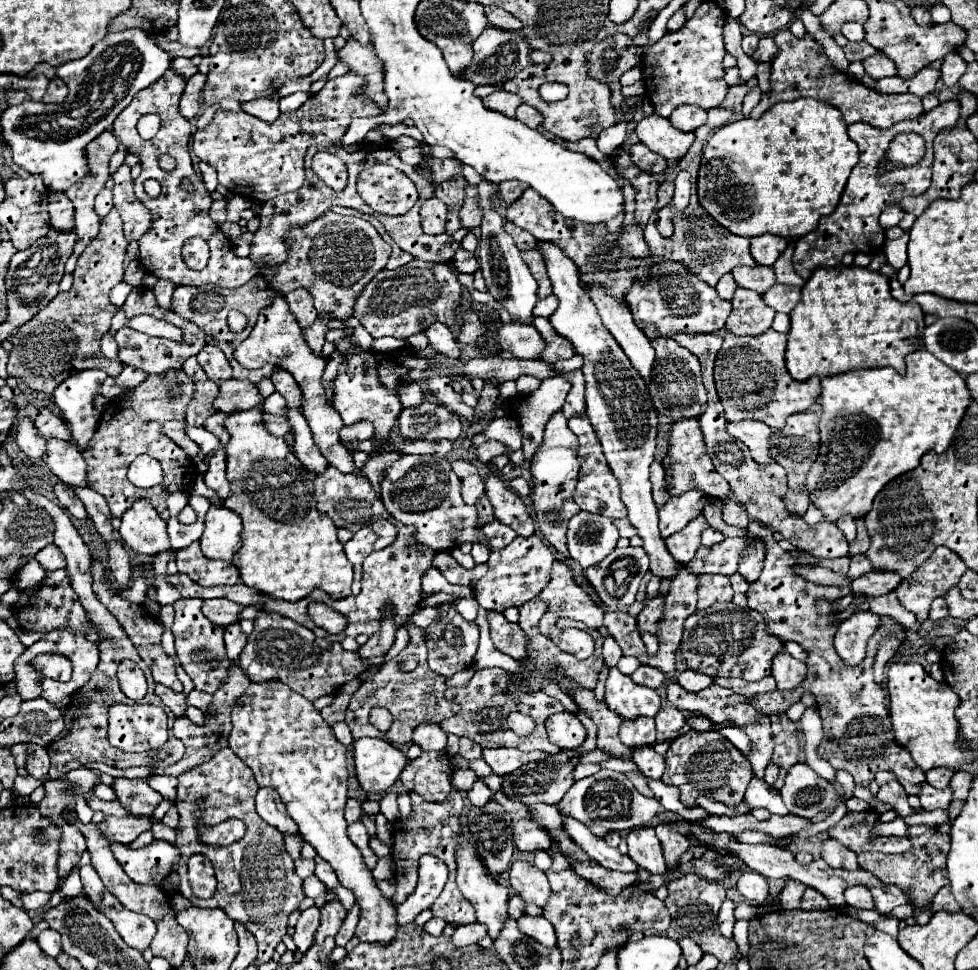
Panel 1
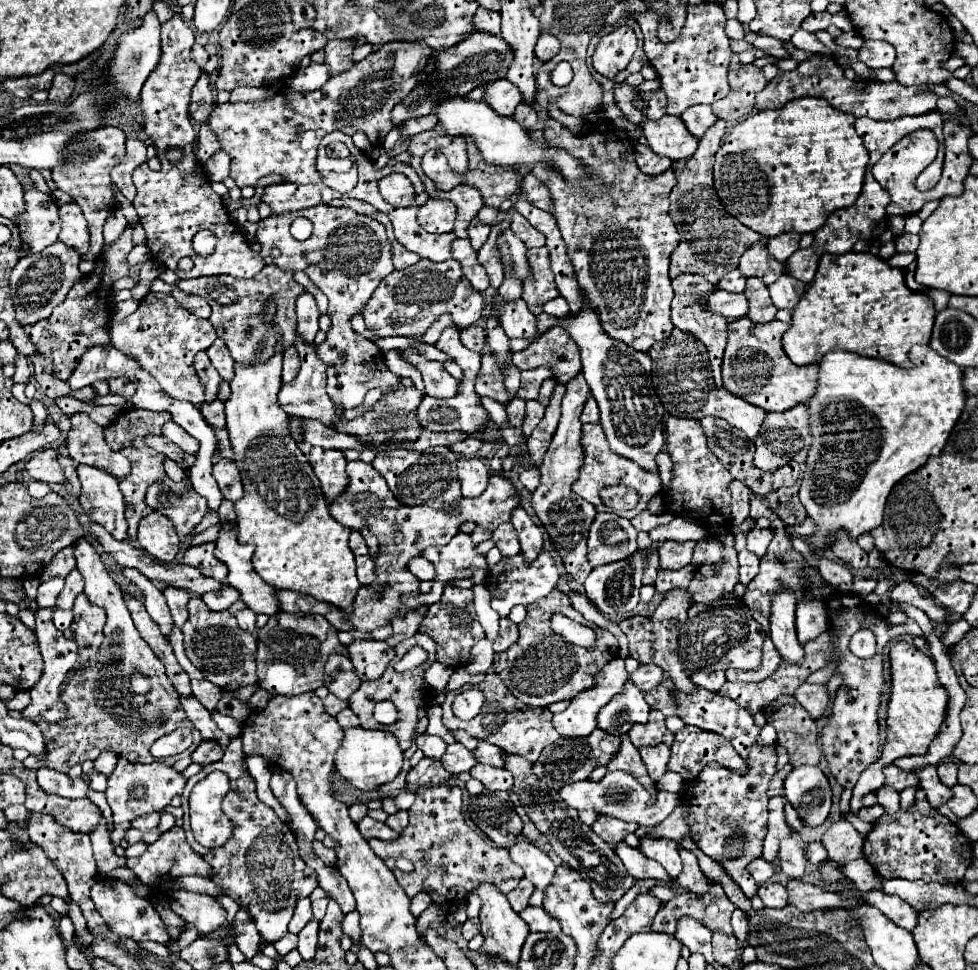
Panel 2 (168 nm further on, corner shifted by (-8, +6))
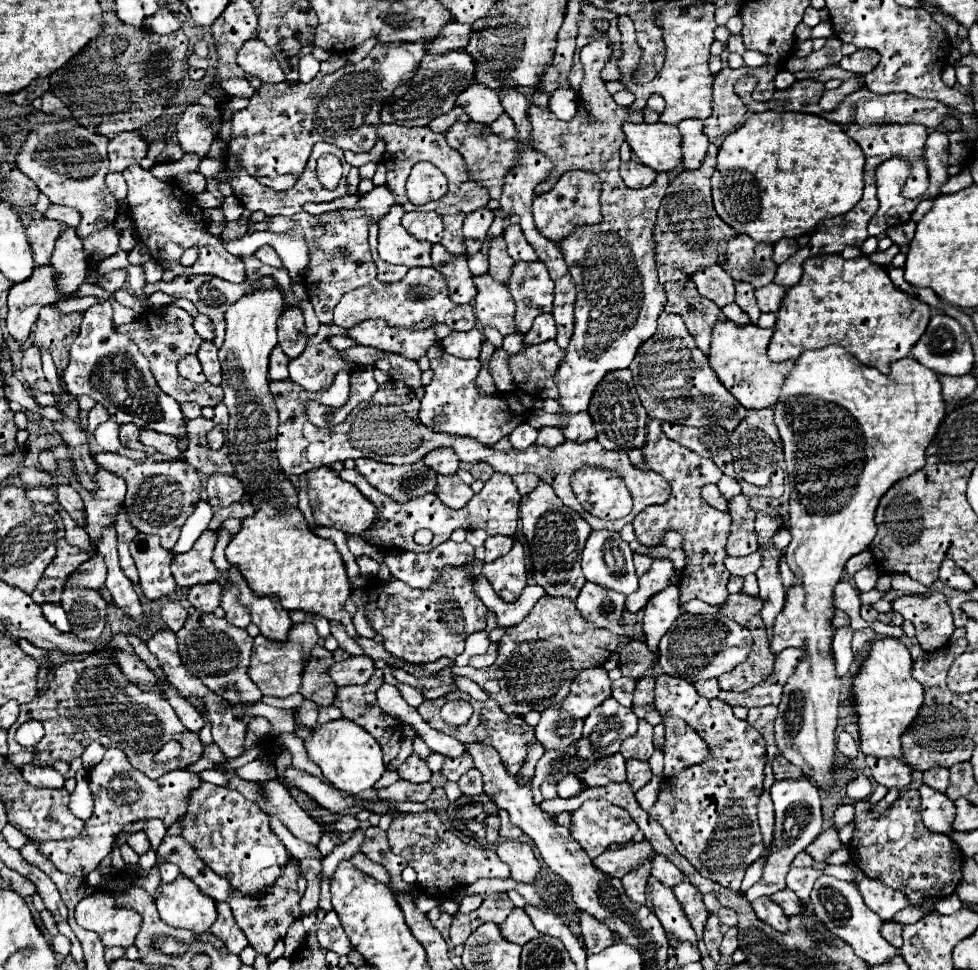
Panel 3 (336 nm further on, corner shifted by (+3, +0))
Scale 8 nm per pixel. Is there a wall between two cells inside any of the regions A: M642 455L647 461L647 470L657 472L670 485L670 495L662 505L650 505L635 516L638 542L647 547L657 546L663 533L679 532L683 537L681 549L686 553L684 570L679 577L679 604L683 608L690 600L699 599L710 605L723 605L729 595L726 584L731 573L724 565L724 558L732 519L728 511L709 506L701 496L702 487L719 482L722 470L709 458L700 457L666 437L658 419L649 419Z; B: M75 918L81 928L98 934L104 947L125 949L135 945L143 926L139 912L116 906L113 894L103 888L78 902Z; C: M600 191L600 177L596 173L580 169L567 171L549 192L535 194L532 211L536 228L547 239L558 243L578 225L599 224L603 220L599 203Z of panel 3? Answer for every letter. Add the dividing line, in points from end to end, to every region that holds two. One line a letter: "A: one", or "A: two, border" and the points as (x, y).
A: one
B: one
C: one

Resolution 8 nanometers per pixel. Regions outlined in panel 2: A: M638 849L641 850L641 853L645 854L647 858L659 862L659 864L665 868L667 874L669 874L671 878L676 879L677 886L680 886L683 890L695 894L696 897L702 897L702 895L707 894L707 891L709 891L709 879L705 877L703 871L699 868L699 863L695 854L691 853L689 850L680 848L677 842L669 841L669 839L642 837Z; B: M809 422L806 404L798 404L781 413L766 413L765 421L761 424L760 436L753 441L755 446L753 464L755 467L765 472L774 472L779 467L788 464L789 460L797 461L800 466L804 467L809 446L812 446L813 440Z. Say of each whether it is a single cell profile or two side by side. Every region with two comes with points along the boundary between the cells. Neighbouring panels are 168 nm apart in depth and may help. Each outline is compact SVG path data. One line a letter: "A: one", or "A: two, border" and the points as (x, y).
A: two, border (680, 848), (678, 853), (682, 862), (682, 869), (676, 879)
B: one

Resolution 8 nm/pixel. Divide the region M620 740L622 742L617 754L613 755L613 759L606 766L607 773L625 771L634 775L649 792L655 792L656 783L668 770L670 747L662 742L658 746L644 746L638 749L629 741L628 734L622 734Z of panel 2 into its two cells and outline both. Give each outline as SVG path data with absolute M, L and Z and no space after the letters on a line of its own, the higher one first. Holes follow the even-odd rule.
M622 734L620 740L622 742L617 754L613 755L613 759L606 766L607 773L619 770L625 771L634 775L641 786L649 792L655 792L656 783L648 778L647 769L642 762L639 749L629 741L628 734Z
M664 742L658 746L644 746L639 753L647 769L648 778L657 783L668 770L667 763L671 756L670 747Z

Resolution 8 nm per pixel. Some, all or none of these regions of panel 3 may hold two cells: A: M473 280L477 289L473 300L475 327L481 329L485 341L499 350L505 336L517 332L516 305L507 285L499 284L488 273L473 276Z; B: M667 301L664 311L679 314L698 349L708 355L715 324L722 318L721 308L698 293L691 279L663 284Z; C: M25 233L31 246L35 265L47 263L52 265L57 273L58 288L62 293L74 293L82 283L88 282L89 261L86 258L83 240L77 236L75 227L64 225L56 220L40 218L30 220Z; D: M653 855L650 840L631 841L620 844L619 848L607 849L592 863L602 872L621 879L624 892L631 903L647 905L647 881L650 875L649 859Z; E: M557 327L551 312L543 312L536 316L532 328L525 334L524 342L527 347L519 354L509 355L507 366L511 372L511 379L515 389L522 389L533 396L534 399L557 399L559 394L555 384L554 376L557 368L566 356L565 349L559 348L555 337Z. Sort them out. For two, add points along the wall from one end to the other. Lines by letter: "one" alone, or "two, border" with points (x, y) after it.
A: two, border (481, 330), (486, 325), (490, 325), (504, 336)
B: one
C: two, border (65, 225), (54, 240), (49, 263)
D: two, border (647, 861), (639, 868), (626, 873), (620, 878)
E: two, border (554, 339), (546, 339), (527, 346)

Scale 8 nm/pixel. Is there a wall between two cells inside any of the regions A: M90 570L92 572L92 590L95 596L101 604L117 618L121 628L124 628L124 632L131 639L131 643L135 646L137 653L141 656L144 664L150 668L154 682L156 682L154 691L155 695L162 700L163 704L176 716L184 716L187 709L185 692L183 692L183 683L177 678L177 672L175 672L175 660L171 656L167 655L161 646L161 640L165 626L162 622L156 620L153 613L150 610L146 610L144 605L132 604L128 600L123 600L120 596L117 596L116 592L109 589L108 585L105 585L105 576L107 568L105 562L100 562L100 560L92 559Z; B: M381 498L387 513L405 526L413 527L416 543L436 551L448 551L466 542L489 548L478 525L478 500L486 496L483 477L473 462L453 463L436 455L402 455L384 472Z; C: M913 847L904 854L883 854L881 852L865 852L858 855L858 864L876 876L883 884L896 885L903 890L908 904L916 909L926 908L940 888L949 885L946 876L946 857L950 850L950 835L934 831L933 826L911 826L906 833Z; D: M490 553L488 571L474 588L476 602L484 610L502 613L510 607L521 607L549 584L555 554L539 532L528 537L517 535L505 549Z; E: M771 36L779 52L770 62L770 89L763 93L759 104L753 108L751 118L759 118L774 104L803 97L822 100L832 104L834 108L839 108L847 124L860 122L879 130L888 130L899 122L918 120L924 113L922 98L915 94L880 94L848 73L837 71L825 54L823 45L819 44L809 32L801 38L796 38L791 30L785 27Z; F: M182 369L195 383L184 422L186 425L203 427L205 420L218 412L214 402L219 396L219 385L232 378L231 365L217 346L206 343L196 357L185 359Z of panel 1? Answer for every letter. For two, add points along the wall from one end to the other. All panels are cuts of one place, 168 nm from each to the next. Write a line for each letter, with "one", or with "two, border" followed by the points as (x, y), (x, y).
A: two, border (156, 683), (160, 682), (175, 692), (182, 692)
B: two, border (450, 463), (452, 471), (459, 481), (461, 498), (467, 504), (475, 505)
C: one
D: one
E: one
F: two, border (196, 356), (204, 373), (218, 385)

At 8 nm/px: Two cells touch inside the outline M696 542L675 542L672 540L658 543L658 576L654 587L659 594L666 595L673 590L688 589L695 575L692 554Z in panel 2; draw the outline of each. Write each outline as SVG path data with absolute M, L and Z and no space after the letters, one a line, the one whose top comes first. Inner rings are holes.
M672 540L658 543L655 551L658 552L660 570L678 570L692 565L692 554L696 542L675 542Z
M693 565L684 566L678 570L660 570L655 580L654 587L659 594L666 595L673 590L688 589L689 583L695 575Z

